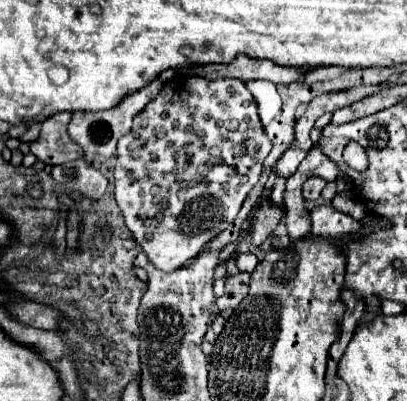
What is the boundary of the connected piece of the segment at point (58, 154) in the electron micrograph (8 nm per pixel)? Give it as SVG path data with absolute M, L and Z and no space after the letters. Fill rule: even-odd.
M59 113L43 123L37 141L29 143L31 153L39 161L47 165L59 165L83 157L83 149L67 133L69 121L71 121L71 113Z

